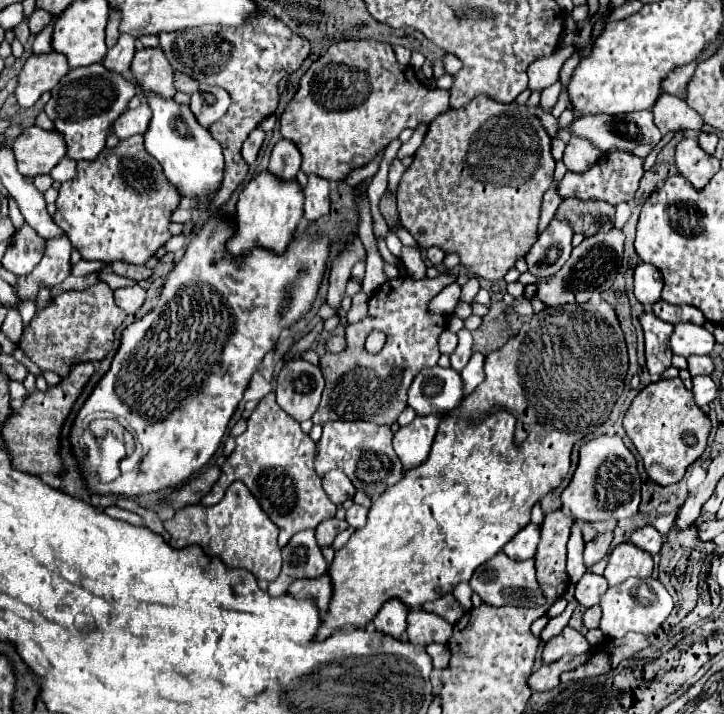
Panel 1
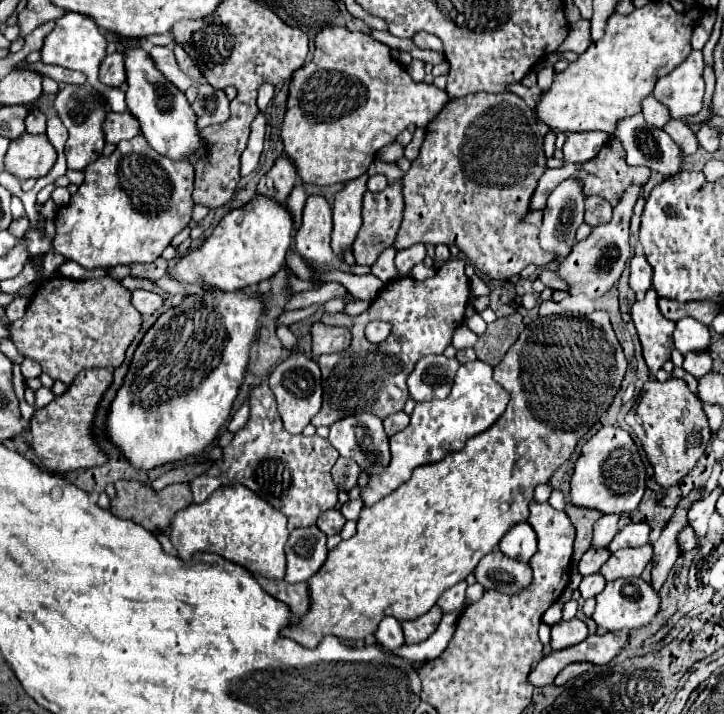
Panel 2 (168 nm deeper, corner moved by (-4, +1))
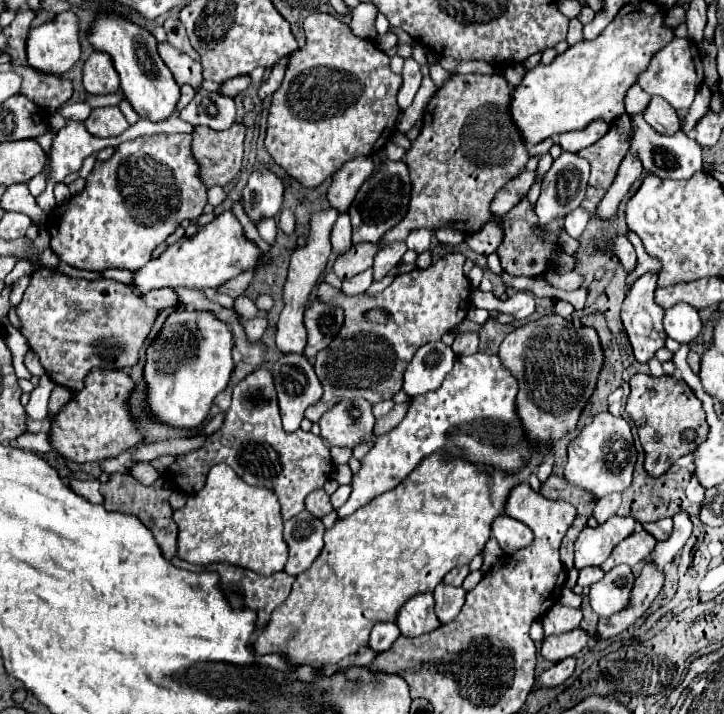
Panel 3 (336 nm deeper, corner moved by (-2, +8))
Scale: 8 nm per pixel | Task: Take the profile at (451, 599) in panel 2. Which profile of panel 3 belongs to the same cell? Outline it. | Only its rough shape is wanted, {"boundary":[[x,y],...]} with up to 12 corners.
{"boundary":[[458,566],[448,572],[444,582],[462,586],[468,576],[468,566]]}

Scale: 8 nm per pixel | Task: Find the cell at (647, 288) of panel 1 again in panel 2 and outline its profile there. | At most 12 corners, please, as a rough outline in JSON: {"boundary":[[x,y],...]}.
{"boundary":[[644,255],[630,259],[630,287],[642,295],[652,287],[652,267]]}

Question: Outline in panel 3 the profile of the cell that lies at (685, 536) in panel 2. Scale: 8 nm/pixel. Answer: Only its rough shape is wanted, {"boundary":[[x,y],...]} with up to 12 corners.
{"boundary":[[672,518],[644,522],[642,528],[658,542],[672,532]]}

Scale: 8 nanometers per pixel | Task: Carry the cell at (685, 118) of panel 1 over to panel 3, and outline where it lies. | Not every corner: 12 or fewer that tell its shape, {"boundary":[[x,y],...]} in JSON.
{"boundary":[[638,84],[630,86],[624,104],[628,114],[640,114],[650,102]]}

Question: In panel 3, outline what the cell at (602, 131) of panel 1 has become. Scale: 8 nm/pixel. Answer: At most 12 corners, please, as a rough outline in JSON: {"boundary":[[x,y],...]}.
{"boundary":[[632,116],[630,150],[658,178],[702,170],[702,146]]}

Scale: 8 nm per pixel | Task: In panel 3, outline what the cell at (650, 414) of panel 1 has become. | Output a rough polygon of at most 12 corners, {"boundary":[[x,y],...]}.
{"boundary":[[632,376],[626,412],[662,476],[708,438],[702,402],[672,376]]}

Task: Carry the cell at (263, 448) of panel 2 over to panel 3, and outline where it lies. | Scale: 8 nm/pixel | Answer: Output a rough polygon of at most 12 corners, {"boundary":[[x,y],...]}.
{"boundary":[[272,372],[234,386],[220,430],[176,456],[180,492],[232,466],[274,490],[284,520],[334,468],[330,446],[282,430]]}

